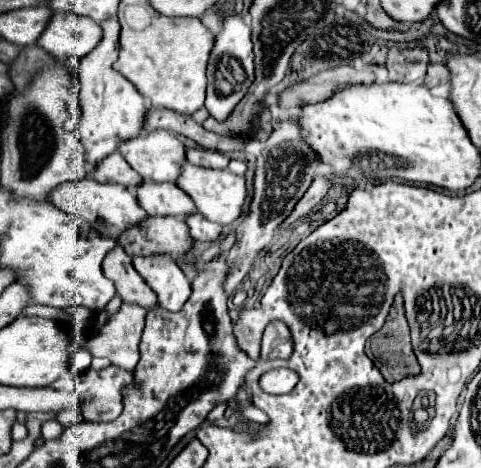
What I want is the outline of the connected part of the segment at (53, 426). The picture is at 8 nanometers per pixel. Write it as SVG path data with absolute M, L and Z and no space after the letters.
M48 420L42 424L42 438L44 440L50 440L50 438L56 438L58 434L62 434L62 426L56 422L56 420Z

